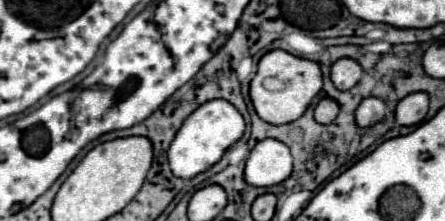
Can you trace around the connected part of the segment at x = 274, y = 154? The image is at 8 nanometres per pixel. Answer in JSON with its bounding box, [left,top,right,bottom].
[245,138,293,186]

